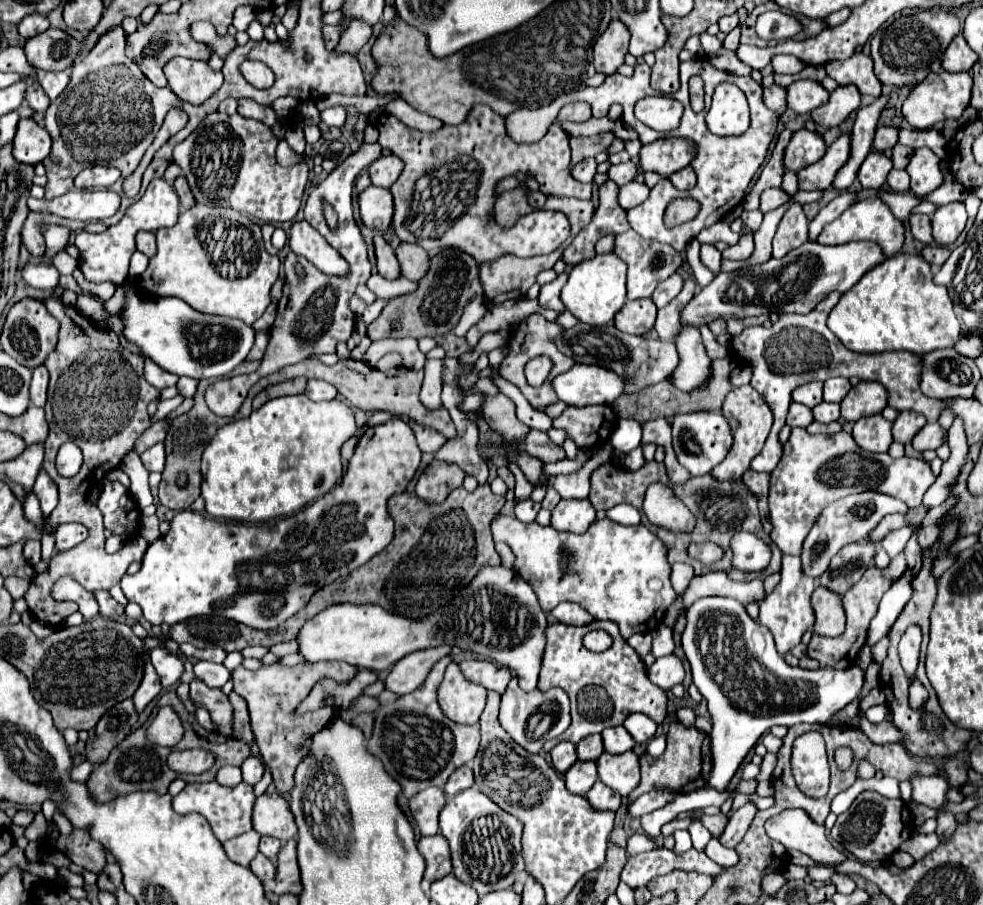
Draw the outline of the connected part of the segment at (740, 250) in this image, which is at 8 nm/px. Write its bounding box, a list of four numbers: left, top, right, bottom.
[723,233,755,261]

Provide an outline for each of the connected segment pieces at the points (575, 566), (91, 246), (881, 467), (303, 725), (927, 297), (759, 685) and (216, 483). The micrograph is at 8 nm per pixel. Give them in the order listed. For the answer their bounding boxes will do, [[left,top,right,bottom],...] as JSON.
[[491,515,677,639],[75,179,179,285],[769,429,937,555],[231,663,357,793],[829,253,961,355],[681,597,863,791],[201,395,363,524]]

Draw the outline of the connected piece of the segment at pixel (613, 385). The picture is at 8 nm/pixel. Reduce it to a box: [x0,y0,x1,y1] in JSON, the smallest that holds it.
[553,365,623,407]

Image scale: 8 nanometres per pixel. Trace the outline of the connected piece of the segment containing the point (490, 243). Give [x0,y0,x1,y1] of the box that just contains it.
[375,105,591,263]

